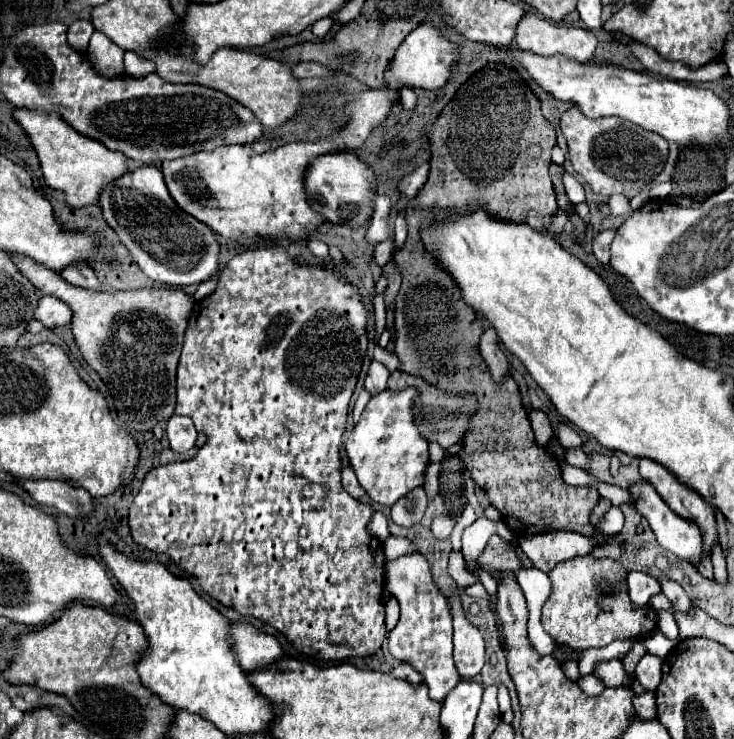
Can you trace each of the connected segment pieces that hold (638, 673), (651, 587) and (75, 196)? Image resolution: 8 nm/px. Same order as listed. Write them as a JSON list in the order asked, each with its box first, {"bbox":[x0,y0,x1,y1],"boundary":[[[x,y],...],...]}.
[{"bbox":[634,655,662,691],"boundary":[[[644,655],[636,669],[634,669],[634,677],[638,679],[638,683],[646,689],[646,691],[654,691],[662,679],[662,661],[658,657],[652,655]]]},{"bbox":[626,571,660,607],"boundary":[[[638,571],[628,573],[626,585],[628,585],[630,601],[638,607],[644,607],[652,595],[660,593],[660,583],[654,577],[650,577],[646,573],[638,573]]]},{"bbox":[14,109,130,209],"boundary":[[[14,109],[14,119],[24,127],[28,133],[44,173],[46,183],[52,189],[60,189],[66,193],[66,203],[74,209],[86,205],[98,205],[98,197],[102,189],[106,189],[108,181],[116,181],[118,177],[130,171],[128,157],[122,153],[114,153],[106,149],[102,143],[78,135],[66,121],[58,117],[58,113],[44,113],[44,111],[26,111]]]}]

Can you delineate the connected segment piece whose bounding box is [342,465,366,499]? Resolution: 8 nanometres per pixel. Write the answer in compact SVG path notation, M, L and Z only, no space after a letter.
M350 465L342 467L342 487L354 497L354 499L362 499L364 497L364 489L358 485L358 477L354 473L354 469Z

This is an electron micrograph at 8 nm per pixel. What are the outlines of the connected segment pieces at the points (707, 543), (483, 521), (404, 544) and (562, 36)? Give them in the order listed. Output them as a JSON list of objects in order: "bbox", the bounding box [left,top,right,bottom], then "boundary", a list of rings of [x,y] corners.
[{"bbox":[638,457,718,579],"boundary":[[[644,457],[644,459],[640,459],[638,469],[640,469],[640,477],[642,477],[644,481],[648,481],[650,485],[654,485],[654,489],[658,491],[658,495],[666,501],[666,505],[668,505],[672,511],[676,511],[676,513],[678,513],[680,517],[684,517],[684,519],[692,519],[692,521],[698,523],[698,527],[700,527],[700,531],[702,531],[702,535],[704,535],[704,557],[702,557],[702,563],[698,565],[698,571],[700,571],[702,577],[712,579],[712,561],[710,561],[710,553],[712,553],[712,545],[718,541],[714,509],[712,509],[710,505],[706,505],[706,501],[704,501],[694,489],[690,489],[690,487],[686,487],[684,483],[680,483],[678,479],[674,479],[672,473],[670,473],[664,465],[660,465],[660,463],[656,463],[656,461]]]},{"bbox":[462,517,514,575],"boundary":[[[486,517],[476,519],[470,527],[464,529],[464,535],[462,535],[462,555],[464,555],[464,567],[466,567],[468,573],[472,573],[472,575],[476,573],[478,559],[480,559],[480,555],[484,551],[484,545],[486,545],[486,541],[494,533],[502,535],[506,541],[514,539],[514,533],[510,529],[506,529],[504,521],[492,523]]]},{"bbox":[384,537,418,561],"boundary":[[[388,537],[386,543],[384,543],[384,551],[386,551],[386,557],[394,561],[394,557],[400,557],[400,555],[406,555],[406,553],[414,553],[418,549],[406,537]]]},{"bbox":[516,13,596,61],"boundary":[[[528,13],[516,27],[518,49],[530,49],[542,57],[566,55],[574,61],[590,61],[596,51],[596,37],[582,27],[560,27]]]}]

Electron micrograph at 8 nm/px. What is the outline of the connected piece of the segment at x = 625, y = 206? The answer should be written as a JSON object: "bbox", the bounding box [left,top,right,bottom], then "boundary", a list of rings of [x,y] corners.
{"bbox":[610,195,630,217],"boundary":[[[625,195],[622,197],[612,197],[610,199],[610,213],[614,215],[614,217],[618,217],[618,215],[624,215],[624,213],[630,213],[630,199]]]}

